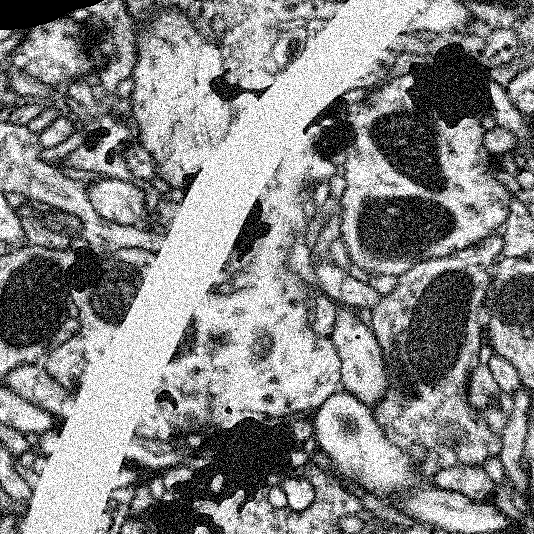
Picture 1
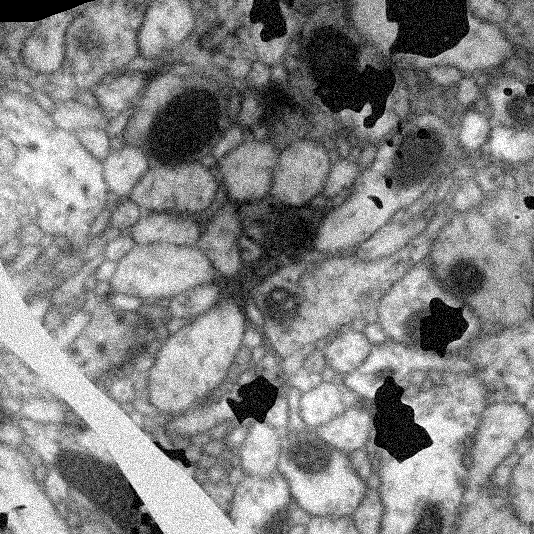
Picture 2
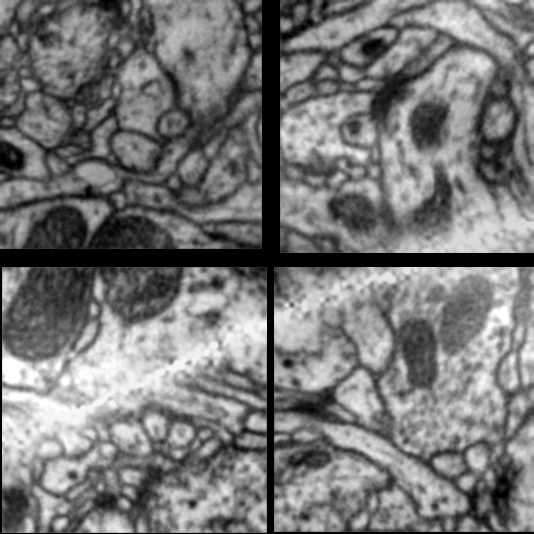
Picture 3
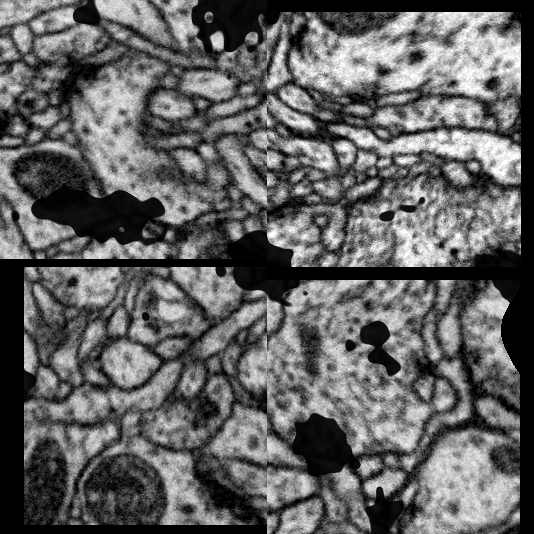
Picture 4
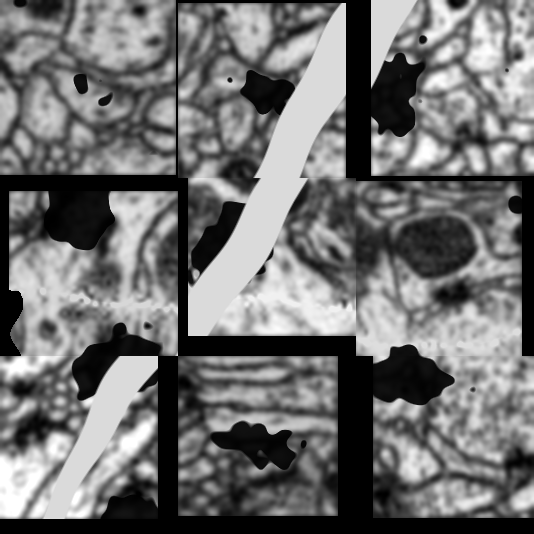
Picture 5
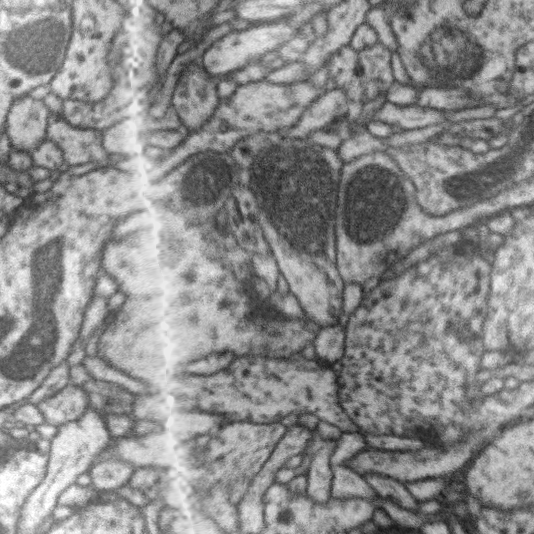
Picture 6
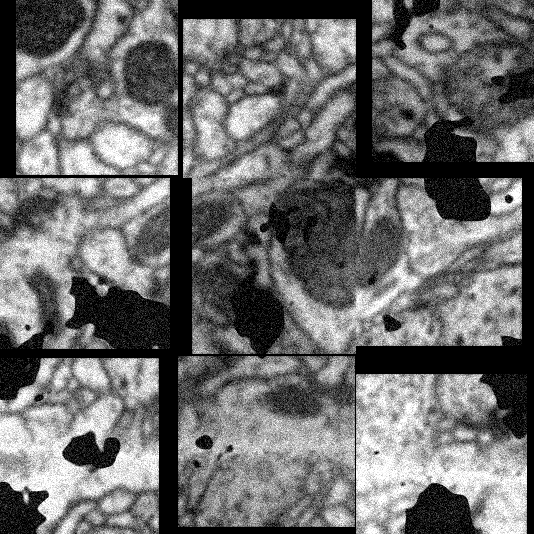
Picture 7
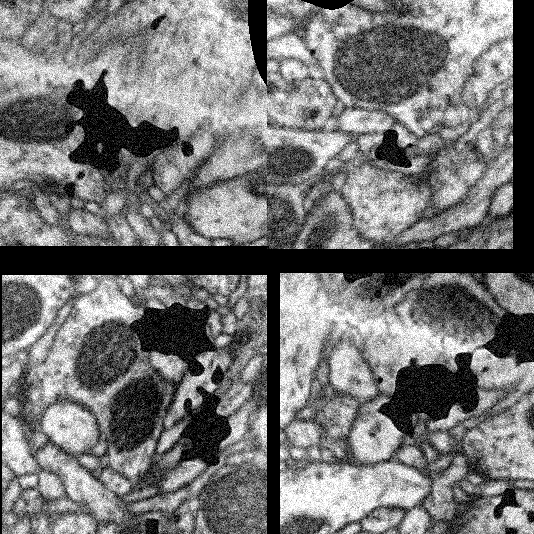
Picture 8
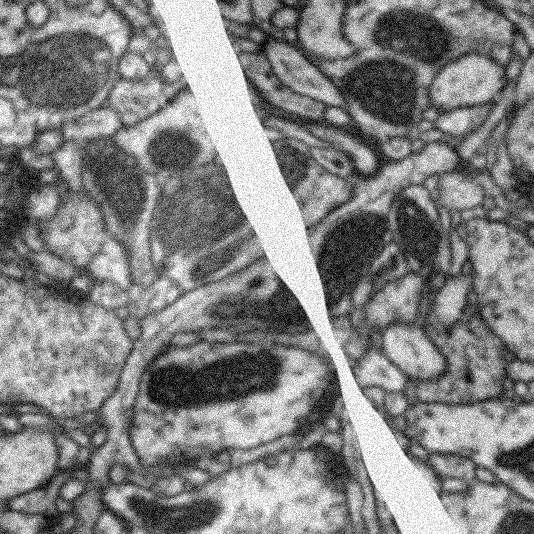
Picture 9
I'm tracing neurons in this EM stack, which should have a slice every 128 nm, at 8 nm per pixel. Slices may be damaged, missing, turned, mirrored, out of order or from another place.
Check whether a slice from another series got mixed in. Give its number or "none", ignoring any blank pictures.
2

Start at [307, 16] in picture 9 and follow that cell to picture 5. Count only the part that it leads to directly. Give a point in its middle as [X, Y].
[237, 120]

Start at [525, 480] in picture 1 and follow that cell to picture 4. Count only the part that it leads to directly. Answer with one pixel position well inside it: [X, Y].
[455, 371]

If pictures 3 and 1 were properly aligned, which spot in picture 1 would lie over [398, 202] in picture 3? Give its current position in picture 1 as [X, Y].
[379, 203]

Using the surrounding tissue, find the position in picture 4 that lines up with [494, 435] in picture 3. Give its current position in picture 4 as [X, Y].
[413, 447]

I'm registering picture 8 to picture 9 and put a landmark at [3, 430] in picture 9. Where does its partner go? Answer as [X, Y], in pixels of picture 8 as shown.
[223, 156]

